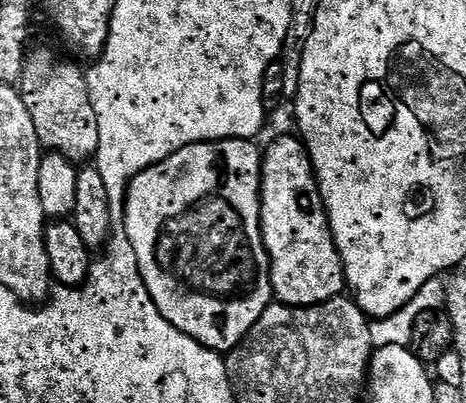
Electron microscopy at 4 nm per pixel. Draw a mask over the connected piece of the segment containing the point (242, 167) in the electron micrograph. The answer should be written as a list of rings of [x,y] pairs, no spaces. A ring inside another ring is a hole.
[[[226,138],[220,142],[198,142],[192,146],[186,146],[181,148],[175,154],[168,156],[164,162],[159,162],[155,166],[151,166],[148,170],[143,170],[136,176],[132,178],[127,184],[127,201],[123,203],[121,207],[121,213],[123,213],[123,226],[125,229],[126,238],[131,241],[131,247],[133,252],[137,256],[137,264],[139,265],[139,274],[143,277],[143,283],[145,288],[149,292],[149,296],[153,300],[153,304],[157,304],[157,308],[161,312],[161,316],[165,316],[165,320],[169,320],[169,324],[173,324],[173,328],[177,328],[181,332],[185,332],[185,336],[189,336],[193,340],[197,340],[206,350],[217,350],[220,352],[234,352],[243,345],[245,339],[247,339],[248,334],[250,334],[251,329],[254,328],[261,320],[261,316],[266,310],[273,305],[273,291],[271,289],[271,261],[267,255],[267,249],[263,243],[263,228],[259,224],[259,187],[263,181],[263,160],[261,157],[260,147],[255,147],[256,143],[254,141],[245,138]]]

